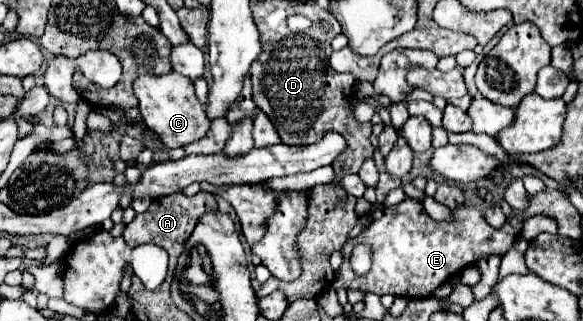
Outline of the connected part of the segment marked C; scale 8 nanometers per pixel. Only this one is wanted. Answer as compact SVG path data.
M171 71L167 75L141 75L135 85L133 91L139 99L139 109L143 115L143 121L149 129L153 129L159 135L159 141L167 147L167 149L175 149L175 147L185 147L193 141L199 141L201 137L207 135L211 121L207 119L205 111L201 109L197 97L195 97L195 89L193 83Z

